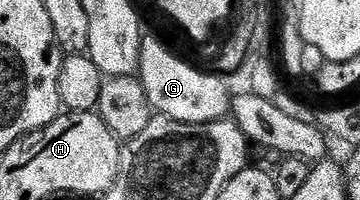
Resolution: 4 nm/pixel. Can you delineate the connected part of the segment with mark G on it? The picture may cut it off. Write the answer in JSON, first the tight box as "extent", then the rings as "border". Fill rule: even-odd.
{"extent":[139,38,231,124],"border":[[[157,38],[141,39],[139,77],[147,88],[147,100],[160,117],[179,120],[183,124],[220,122],[230,113],[231,93],[225,87],[226,79],[216,73],[204,74],[189,62],[176,58]]]}

